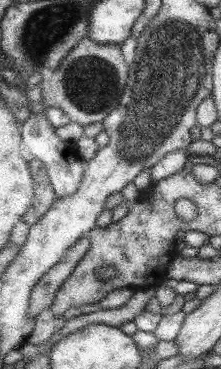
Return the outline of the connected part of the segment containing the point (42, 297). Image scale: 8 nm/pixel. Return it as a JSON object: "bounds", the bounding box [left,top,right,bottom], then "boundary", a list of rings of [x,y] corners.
{"bounds":[27,239,88,321],"boundary":[[[88,239],[75,241],[64,251],[62,258],[45,271],[41,275],[41,279],[33,285],[29,295],[29,307],[27,307],[27,314],[31,320],[35,321],[41,310],[50,307],[55,292],[61,287],[64,279],[67,279],[67,275],[73,271],[73,267],[79,263],[88,247]]]}

